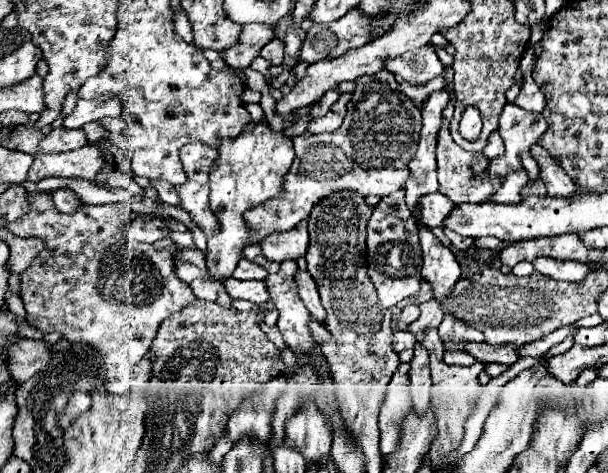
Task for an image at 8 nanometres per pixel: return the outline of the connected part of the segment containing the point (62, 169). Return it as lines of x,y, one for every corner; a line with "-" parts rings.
84,146
80,150
62,154
38,154
28,172
30,182
40,182
50,176
78,176
94,182
94,176
102,168
102,152
96,146

